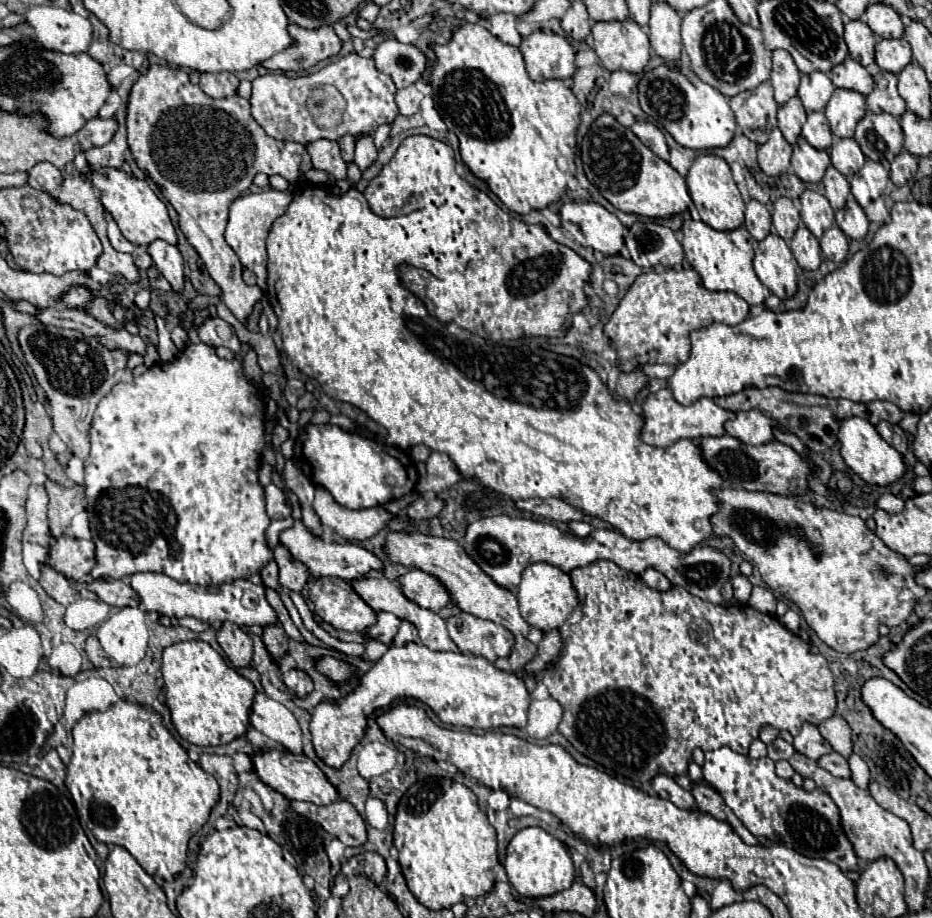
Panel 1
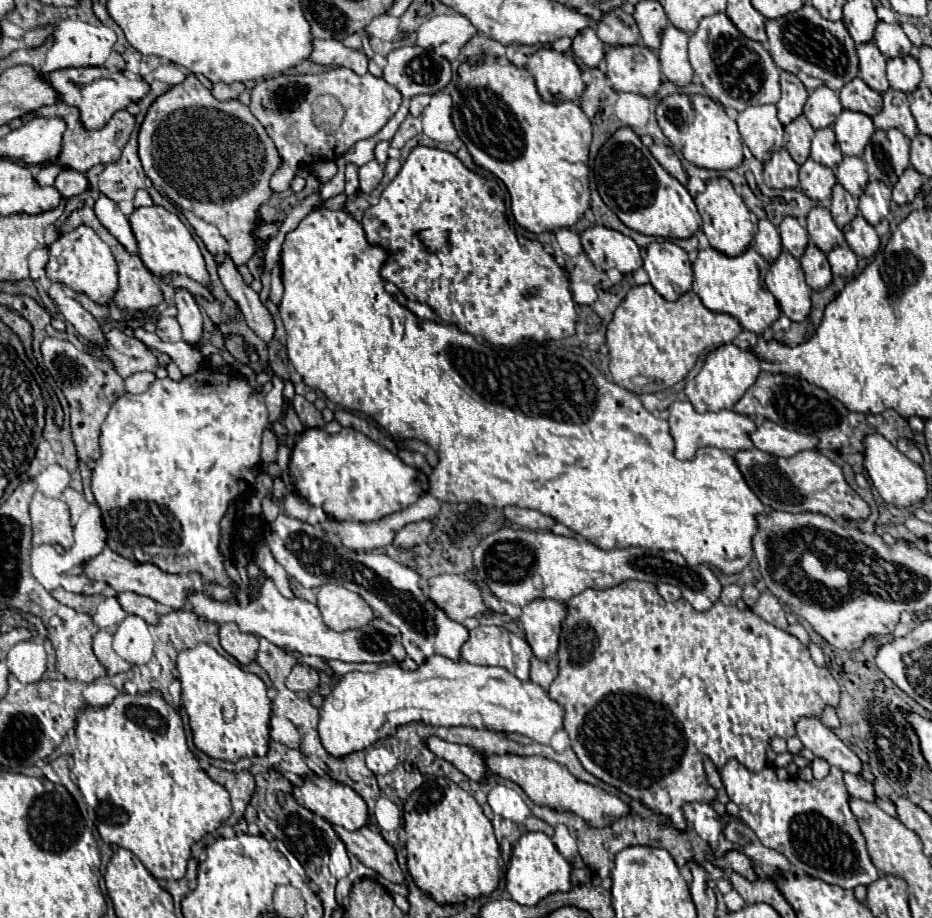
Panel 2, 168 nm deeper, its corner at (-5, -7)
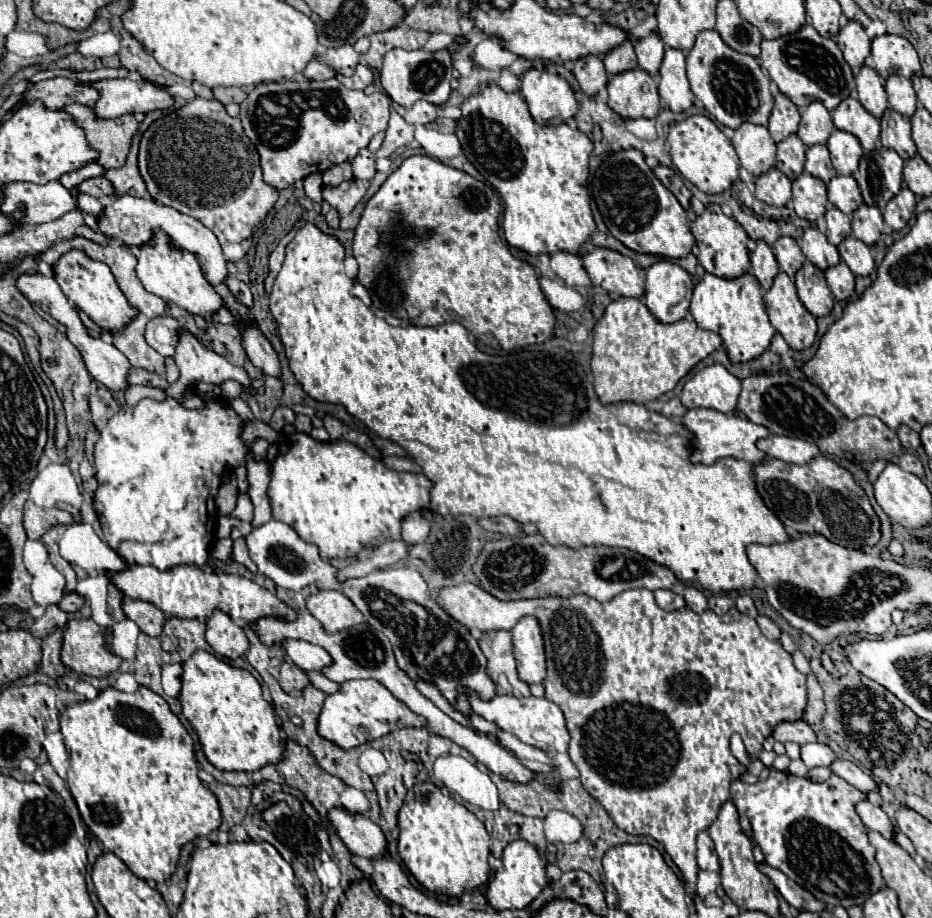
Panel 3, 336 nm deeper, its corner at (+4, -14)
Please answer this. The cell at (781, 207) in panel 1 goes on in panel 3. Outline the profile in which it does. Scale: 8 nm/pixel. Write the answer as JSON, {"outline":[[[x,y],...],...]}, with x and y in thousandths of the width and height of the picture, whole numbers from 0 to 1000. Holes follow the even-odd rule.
{"outline":[[[838,257],[832,266],[829,266],[829,275],[832,275],[832,281],[836,285],[836,292],[840,296],[844,296],[849,303],[853,301],[853,296],[862,290],[864,285],[864,277],[859,275],[859,268],[853,259],[847,259],[847,257]]]}

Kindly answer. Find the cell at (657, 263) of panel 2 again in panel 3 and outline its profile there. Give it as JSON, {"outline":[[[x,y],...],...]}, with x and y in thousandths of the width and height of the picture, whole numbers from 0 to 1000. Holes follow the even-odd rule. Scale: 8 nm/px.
{"outline":[[[707,283],[692,294],[692,333],[707,351],[724,351],[737,344],[744,305],[718,283]]]}

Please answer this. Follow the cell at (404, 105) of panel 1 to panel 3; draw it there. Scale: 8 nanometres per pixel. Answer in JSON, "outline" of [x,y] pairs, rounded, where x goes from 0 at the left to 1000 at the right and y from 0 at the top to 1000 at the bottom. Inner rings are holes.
{"outline":[[[447,109],[435,124],[435,131],[439,135],[460,135],[469,129],[469,118],[456,109]]]}

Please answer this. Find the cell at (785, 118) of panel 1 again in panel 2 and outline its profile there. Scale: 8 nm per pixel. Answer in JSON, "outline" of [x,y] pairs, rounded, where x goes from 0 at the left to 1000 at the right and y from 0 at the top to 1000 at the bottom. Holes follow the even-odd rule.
{"outline":[[[858,125],[848,136],[841,138],[843,162],[856,180],[863,180],[863,175],[869,171],[871,149],[873,149],[873,141],[871,141],[871,136],[867,134],[867,130],[863,125]]]}

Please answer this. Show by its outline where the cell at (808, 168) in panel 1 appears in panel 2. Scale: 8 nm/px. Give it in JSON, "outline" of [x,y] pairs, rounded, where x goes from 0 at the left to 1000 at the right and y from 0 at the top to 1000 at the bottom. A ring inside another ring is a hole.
{"outline":[[[867,173],[858,182],[858,204],[865,215],[873,219],[886,219],[891,217],[895,202],[897,202],[897,188],[891,182],[876,178],[873,173]]]}

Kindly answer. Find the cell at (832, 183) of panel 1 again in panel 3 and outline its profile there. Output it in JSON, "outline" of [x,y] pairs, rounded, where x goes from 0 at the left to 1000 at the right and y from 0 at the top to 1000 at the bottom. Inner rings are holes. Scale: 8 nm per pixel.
{"outline":[[[887,224],[885,240],[887,240],[887,261],[892,261],[892,266],[898,268],[905,259],[913,255],[913,237],[900,227]]]}

